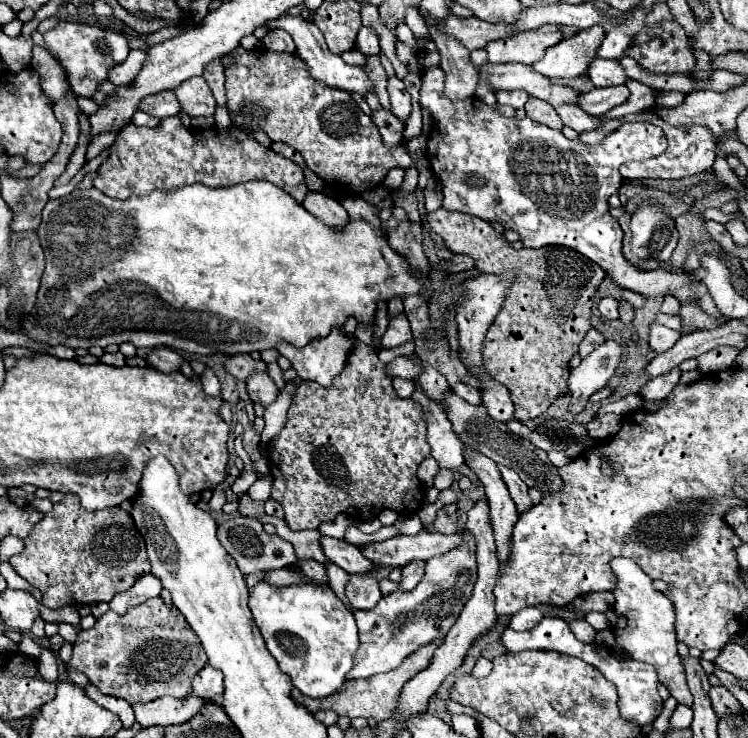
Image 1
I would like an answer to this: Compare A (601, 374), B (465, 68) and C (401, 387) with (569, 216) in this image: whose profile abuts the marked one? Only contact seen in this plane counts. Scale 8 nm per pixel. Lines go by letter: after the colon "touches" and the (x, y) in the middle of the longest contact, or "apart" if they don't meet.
A: apart
B: touches (443, 89)
C: apart

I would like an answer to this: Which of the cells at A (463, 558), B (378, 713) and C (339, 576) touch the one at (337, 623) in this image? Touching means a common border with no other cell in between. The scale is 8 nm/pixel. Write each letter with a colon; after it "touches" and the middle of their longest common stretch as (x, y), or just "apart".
A: touches (358, 646)
B: touches (327, 695)
C: touches (339, 599)

